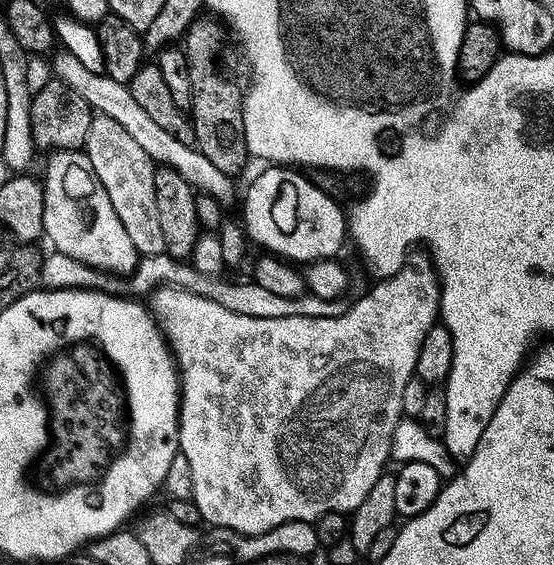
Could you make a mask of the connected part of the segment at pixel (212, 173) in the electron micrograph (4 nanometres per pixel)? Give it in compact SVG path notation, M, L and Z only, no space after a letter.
M53 51L51 58L51 75L66 82L70 90L82 94L82 98L86 98L86 102L92 107L93 113L114 118L114 122L118 122L118 126L122 126L122 130L126 130L126 134L130 134L130 138L134 138L134 142L138 142L138 146L146 150L153 164L178 170L178 174L182 174L182 178L186 178L186 182L190 182L190 186L196 189L197 193L213 196L222 206L228 206L236 192L235 186L232 185L235 184L233 177L222 174L222 170L218 170L218 166L214 166L214 162L210 162L210 158L206 158L206 154L198 151L187 139L179 140L181 137L177 133L158 126L158 122L154 122L154 118L150 118L150 114L146 114L142 106L138 106L127 84L114 82L114 78L105 76L103 72L86 70L86 66L82 66L82 62L78 62L78 58L74 58L74 54L69 52Z

